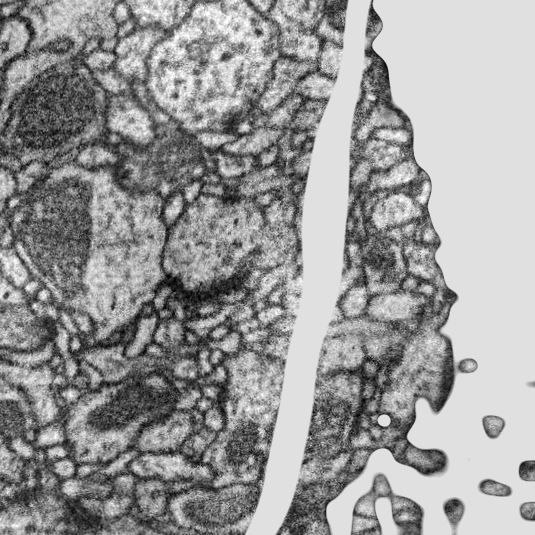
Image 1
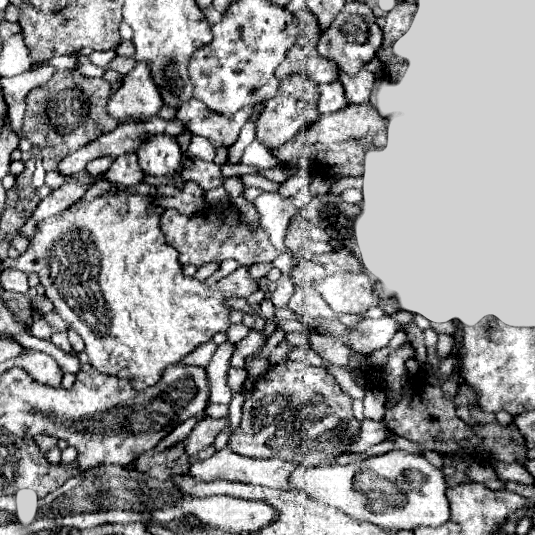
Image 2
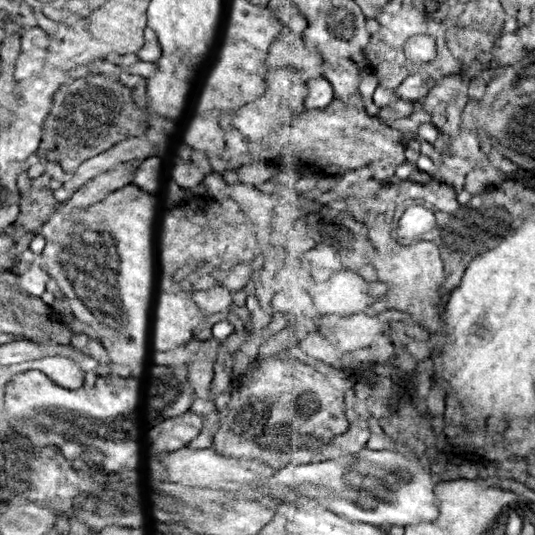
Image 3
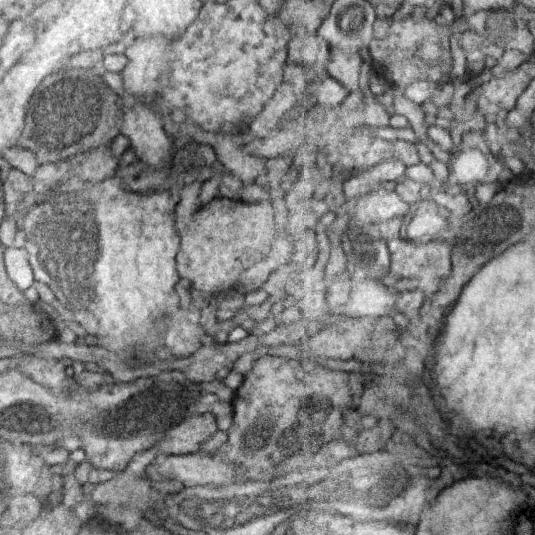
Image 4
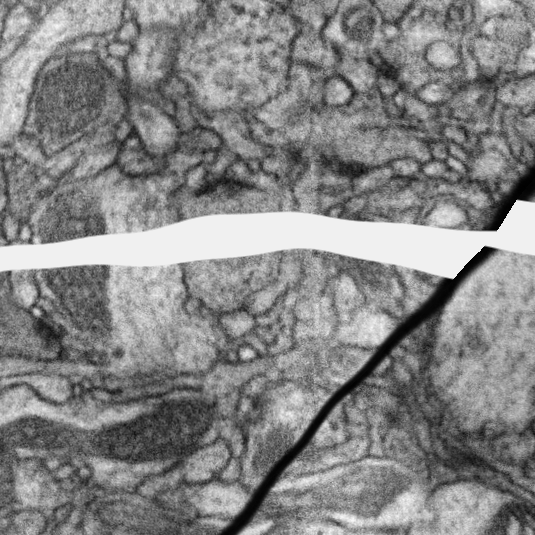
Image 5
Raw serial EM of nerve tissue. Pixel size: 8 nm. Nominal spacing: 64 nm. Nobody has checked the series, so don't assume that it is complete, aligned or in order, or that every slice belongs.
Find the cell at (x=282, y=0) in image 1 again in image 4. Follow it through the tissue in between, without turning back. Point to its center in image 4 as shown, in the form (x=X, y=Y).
(x=303, y=14)

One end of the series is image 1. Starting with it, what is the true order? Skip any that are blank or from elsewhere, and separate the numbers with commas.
1, 4, 5, 3, 2

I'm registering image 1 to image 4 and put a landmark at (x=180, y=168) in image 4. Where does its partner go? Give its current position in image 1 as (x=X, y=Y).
(x=169, y=165)

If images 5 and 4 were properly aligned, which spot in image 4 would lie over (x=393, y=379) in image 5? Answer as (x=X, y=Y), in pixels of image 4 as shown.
(x=405, y=369)

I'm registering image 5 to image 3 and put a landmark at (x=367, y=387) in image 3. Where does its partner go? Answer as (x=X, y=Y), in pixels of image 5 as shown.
(x=366, y=398)

